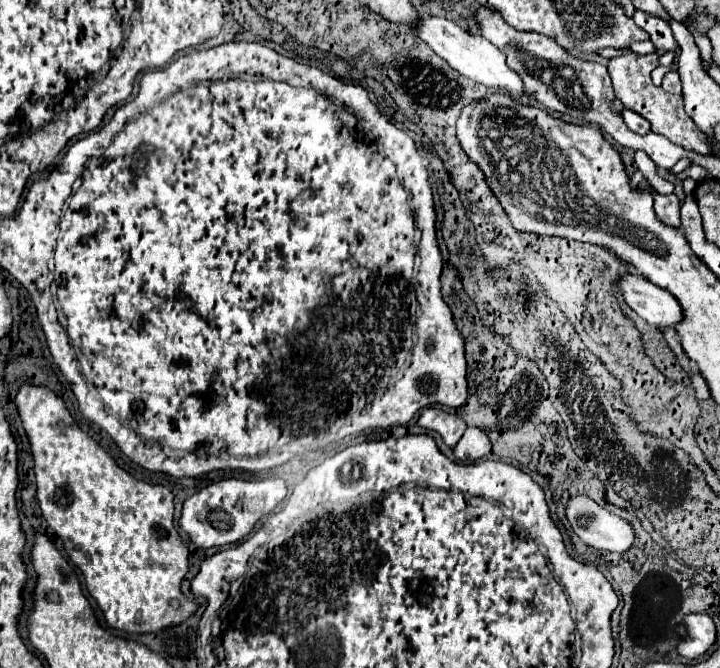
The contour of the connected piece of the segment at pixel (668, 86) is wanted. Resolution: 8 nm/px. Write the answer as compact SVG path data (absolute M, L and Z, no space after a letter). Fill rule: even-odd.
M670 70L670 72L664 76L662 86L664 86L664 90L670 92L670 94L680 94L680 92L682 92L682 86L680 86L678 72L676 72L676 70Z

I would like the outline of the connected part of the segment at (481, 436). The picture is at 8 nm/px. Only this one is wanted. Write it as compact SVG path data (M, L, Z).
M474 426L468 428L464 432L464 436L460 438L460 442L454 446L454 456L462 462L478 460L490 452L492 452L492 444L490 444L486 432L480 428L474 428Z

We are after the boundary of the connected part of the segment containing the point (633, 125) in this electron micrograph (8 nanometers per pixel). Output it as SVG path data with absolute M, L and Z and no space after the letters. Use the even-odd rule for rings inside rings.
M624 110L622 116L624 116L626 126L628 126L632 132L636 132L636 134L648 134L648 132L650 132L648 120L642 118L638 112L634 112L634 110Z

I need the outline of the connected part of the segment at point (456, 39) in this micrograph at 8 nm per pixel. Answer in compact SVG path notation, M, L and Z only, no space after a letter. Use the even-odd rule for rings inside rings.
M430 16L430 18L420 18L420 22L416 24L416 36L420 36L440 58L444 58L448 62L448 66L452 70L456 70L458 74L474 80L476 84L482 84L486 88L500 88L506 90L508 94L512 94L514 98L518 96L526 96L524 92L524 84L520 80L520 76L510 70L506 66L506 58L504 54L492 46L488 40L472 36L470 32L462 30L460 26L456 26L452 20L446 18L438 18L438 16Z

